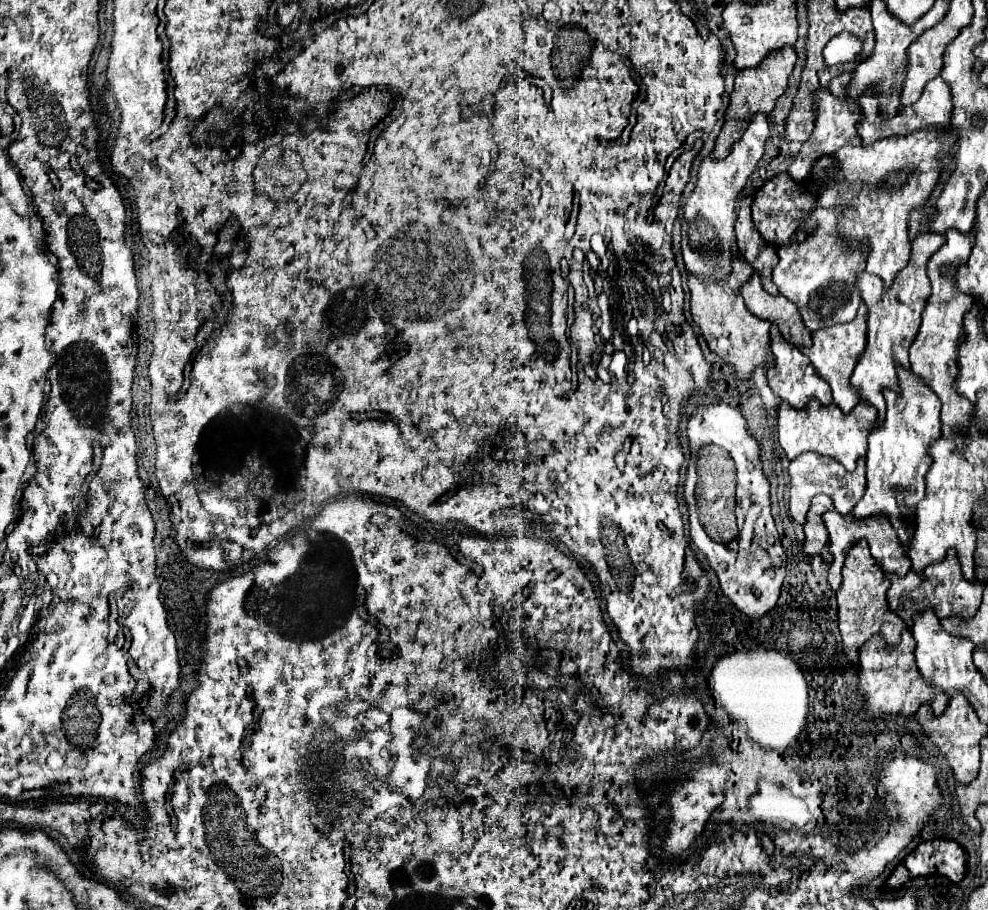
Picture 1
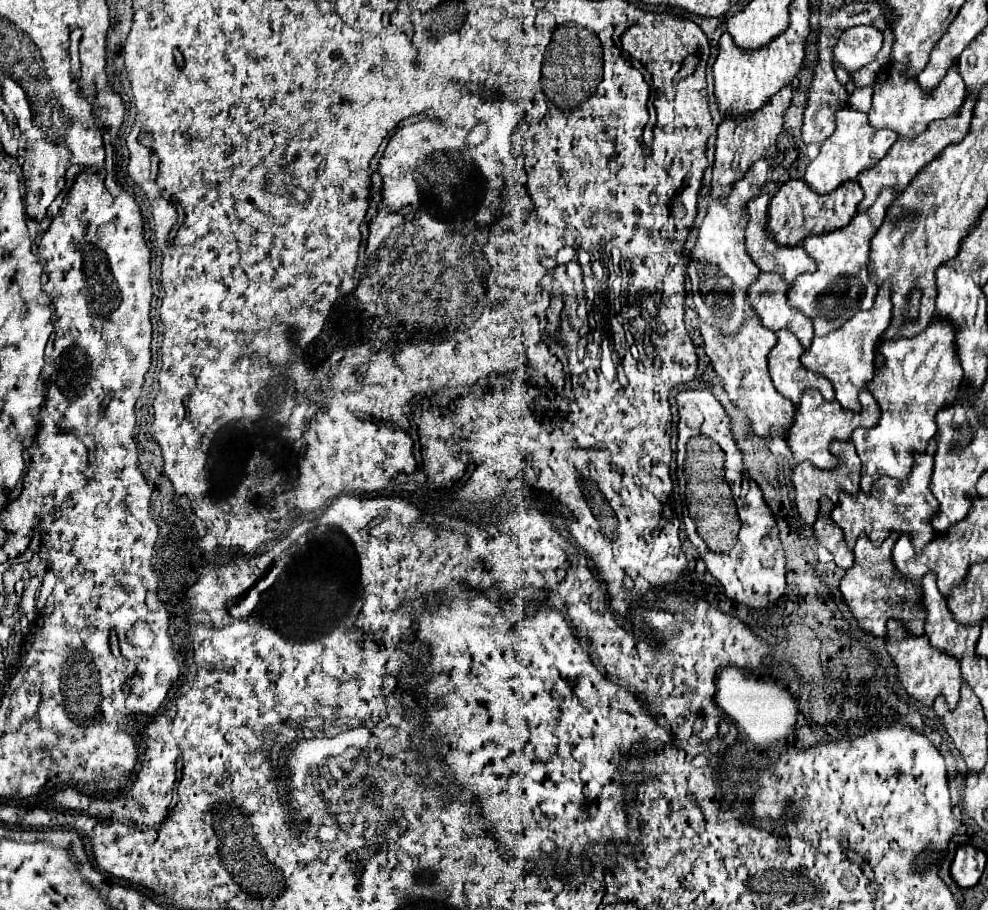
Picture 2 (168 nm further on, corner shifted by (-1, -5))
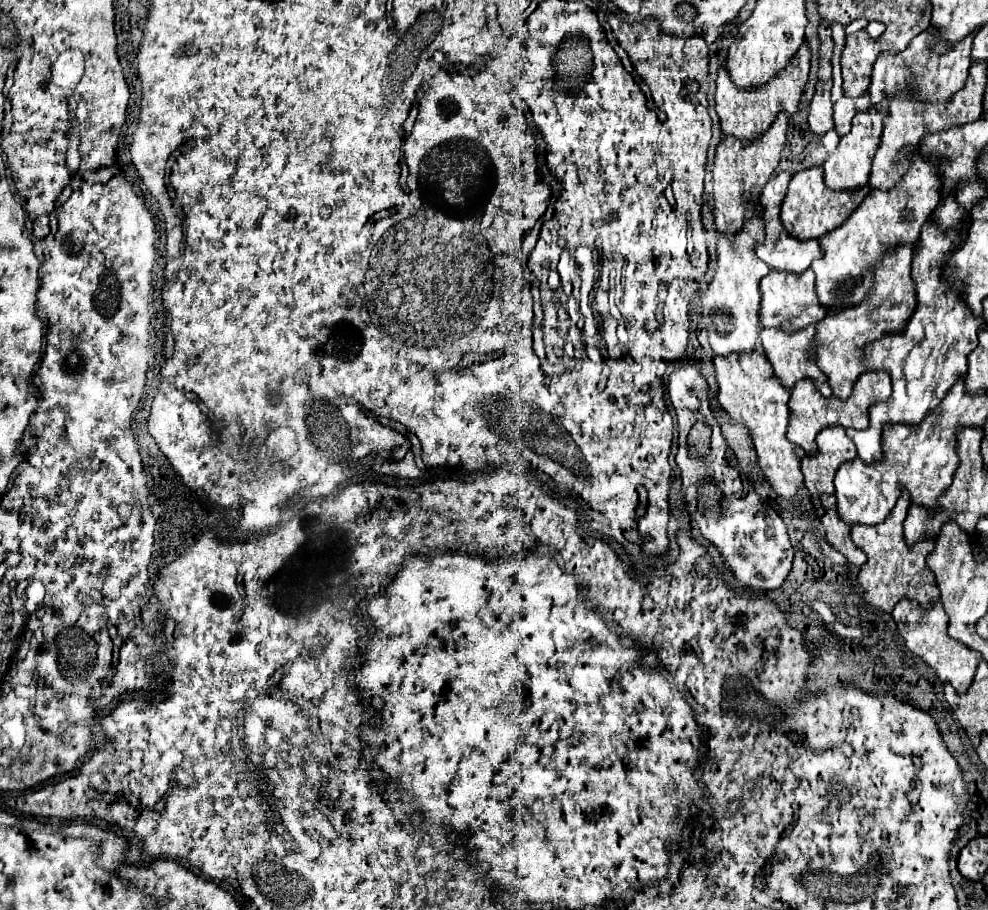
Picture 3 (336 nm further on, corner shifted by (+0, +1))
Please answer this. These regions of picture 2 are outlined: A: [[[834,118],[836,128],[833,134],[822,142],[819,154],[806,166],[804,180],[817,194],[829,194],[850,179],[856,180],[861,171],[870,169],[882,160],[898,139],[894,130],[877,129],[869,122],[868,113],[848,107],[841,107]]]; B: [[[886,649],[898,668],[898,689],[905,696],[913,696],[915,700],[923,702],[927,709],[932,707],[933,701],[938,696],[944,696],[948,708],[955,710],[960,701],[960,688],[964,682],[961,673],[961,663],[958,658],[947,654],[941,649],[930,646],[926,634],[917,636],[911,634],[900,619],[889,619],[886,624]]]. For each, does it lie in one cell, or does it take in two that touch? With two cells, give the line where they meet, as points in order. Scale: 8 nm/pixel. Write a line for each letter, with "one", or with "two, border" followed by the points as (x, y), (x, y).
A: one
B: one

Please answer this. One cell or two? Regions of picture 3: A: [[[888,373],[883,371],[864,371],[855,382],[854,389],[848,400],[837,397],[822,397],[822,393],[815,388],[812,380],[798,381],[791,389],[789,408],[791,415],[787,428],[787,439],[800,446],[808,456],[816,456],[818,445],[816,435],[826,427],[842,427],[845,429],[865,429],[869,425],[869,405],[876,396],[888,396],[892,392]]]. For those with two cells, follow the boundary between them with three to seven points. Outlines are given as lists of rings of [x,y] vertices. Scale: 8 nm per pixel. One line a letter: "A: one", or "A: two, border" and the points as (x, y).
A: one

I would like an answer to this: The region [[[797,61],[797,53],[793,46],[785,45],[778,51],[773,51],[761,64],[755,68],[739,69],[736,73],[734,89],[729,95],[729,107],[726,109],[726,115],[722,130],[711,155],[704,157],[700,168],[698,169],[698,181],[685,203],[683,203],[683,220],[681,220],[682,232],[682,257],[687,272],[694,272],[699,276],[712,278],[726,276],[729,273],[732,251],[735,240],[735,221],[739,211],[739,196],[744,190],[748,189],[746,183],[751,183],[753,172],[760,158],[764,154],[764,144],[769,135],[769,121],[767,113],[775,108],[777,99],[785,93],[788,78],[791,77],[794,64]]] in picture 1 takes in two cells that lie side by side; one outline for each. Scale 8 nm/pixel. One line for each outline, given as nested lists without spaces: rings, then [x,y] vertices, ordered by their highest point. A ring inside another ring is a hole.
[[[785,45],[778,51],[773,51],[761,64],[755,68],[739,69],[736,73],[734,89],[729,95],[729,107],[726,109],[726,115],[722,130],[711,156],[714,158],[727,157],[732,144],[739,140],[742,133],[747,129],[752,116],[758,112],[768,113],[775,108],[777,99],[785,93],[788,78],[791,77],[794,64],[797,61],[797,53],[793,46]]]
[[[758,112],[752,116],[747,129],[739,140],[732,144],[727,157],[704,157],[698,169],[698,181],[685,203],[683,203],[682,257],[687,272],[712,278],[726,276],[729,273],[732,251],[735,240],[735,221],[739,211],[739,196],[748,189],[746,183],[751,183],[753,172],[764,154],[764,144],[769,135],[767,113]]]

